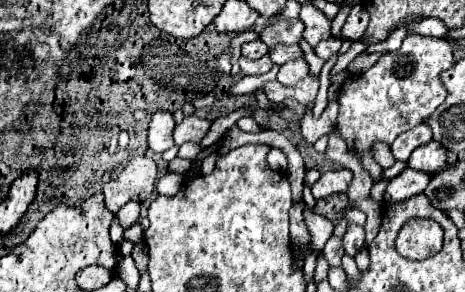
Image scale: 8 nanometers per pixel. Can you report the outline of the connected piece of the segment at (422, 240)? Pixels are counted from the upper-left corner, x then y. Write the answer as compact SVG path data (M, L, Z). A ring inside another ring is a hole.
M430 219L408 221L396 239L396 249L406 259L426 259L442 247L442 227Z

